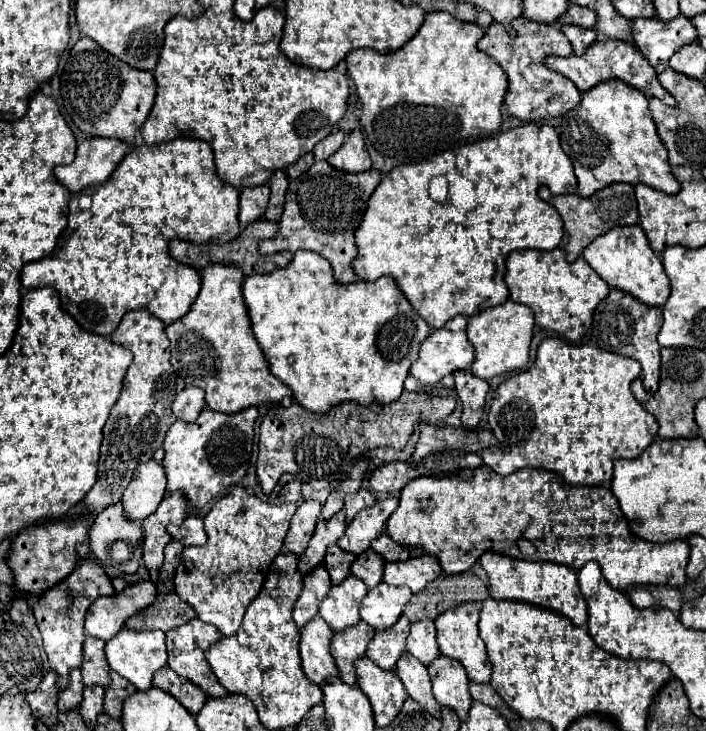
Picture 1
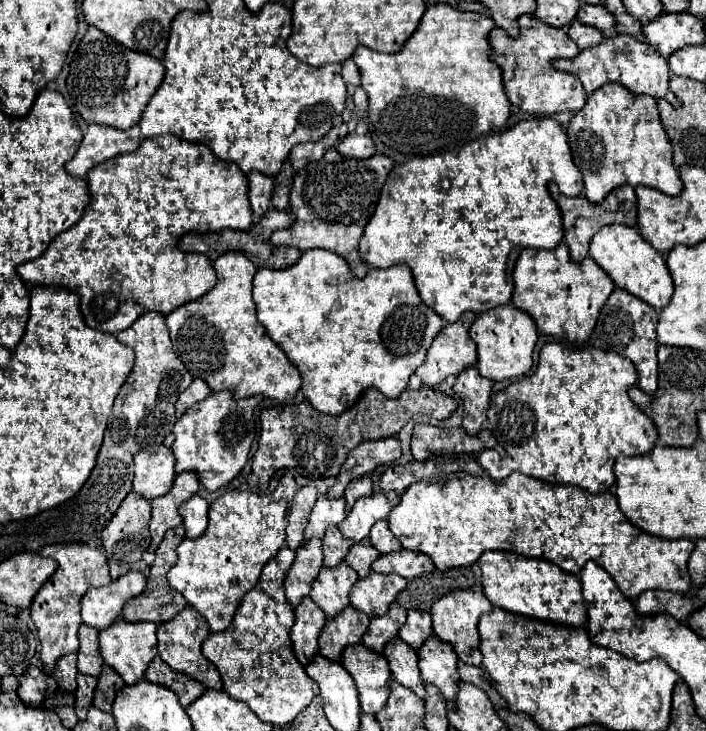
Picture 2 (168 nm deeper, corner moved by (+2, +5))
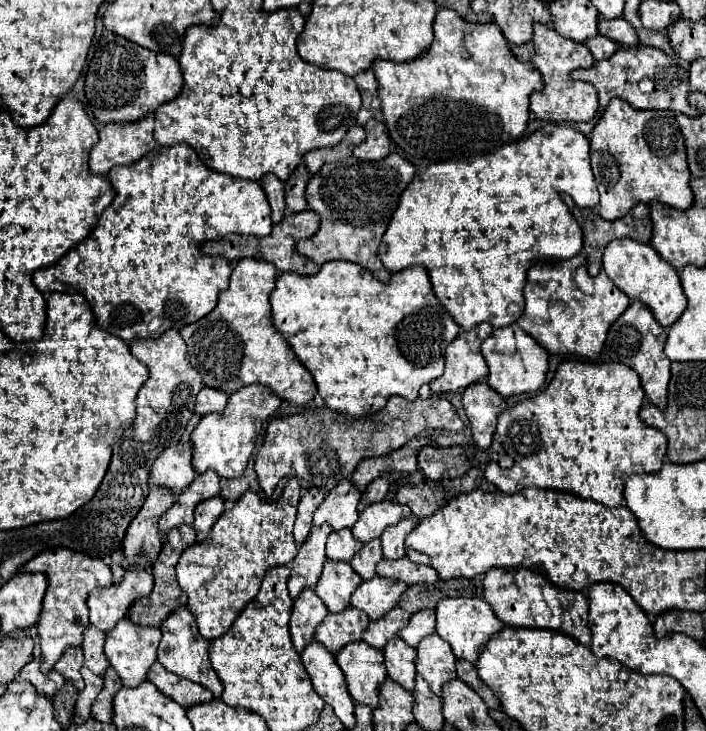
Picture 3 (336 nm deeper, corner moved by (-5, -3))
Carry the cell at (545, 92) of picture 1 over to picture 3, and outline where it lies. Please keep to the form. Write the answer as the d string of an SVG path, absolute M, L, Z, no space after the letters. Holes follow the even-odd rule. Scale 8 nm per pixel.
M534 23L534 35L528 43L516 47L512 45L512 53L520 61L530 61L534 63L542 77L544 77L544 89L538 93L532 93L530 97L530 111L544 121L554 121L554 123L578 123L578 121L592 121L598 113L598 95L594 85L584 83L584 81L574 81L570 73L578 67L590 67L594 65L594 57L590 49L586 49L584 43L576 43L572 39L562 37L556 33L550 25Z

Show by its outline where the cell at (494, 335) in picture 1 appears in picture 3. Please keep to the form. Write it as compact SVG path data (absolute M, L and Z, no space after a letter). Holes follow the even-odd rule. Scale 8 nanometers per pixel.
M516 323L496 329L492 337L482 343L482 355L490 367L488 383L502 397L536 393L542 389L548 373L548 353L542 349L528 333L524 333Z

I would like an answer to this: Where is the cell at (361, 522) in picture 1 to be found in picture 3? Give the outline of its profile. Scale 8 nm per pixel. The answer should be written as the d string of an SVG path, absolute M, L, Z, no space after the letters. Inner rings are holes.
M384 499L380 503L368 505L368 509L364 509L360 513L356 525L352 527L352 533L358 541L368 543L368 541L380 537L386 527L396 525L398 521L410 516L412 516L412 512L408 506Z

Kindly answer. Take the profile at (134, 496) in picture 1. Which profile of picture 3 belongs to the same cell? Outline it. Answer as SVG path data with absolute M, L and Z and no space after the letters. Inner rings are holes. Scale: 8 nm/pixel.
M178 443L164 449L164 453L154 461L150 471L150 487L168 487L174 491L184 491L196 473L192 467L192 445Z

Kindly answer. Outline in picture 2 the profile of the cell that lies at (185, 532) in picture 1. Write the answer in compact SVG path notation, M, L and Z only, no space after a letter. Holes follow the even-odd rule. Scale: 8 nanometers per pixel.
M195 495L189 501L185 501L183 505L179 505L179 515L183 519L187 537L191 537L191 539L201 537L201 533L207 527L207 509L209 509L209 505L199 495Z

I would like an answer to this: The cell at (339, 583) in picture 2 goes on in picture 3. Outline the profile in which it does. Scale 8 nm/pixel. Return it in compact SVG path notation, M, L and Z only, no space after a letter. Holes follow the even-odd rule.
M326 561L320 581L316 583L318 597L326 603L328 611L340 613L350 605L354 589L360 585L356 571L344 561Z

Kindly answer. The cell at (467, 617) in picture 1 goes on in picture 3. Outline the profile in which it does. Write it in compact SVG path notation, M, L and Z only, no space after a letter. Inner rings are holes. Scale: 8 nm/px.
M442 599L436 605L436 633L450 643L456 659L466 659L476 663L484 645L504 629L504 623L498 621L494 611L484 599Z

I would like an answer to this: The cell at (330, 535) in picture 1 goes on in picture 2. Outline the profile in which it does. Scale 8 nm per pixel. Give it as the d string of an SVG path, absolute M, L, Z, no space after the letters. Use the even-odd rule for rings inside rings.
M321 495L315 503L315 507L311 509L311 517L305 529L305 539L303 545L311 539L311 537L323 537L325 529L329 525L339 525L345 519L345 499L329 499L327 495Z

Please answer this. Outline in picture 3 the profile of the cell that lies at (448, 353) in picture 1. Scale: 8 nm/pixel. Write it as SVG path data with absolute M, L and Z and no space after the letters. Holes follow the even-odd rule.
M488 323L478 325L472 331L462 331L446 349L444 375L430 383L432 393L442 395L450 391L466 389L472 383L486 379L486 361L480 353L480 345L490 337L492 327Z

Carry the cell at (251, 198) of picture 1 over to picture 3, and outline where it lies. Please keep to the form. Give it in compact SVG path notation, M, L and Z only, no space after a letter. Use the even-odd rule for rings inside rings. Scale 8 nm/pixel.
M266 175L262 181L260 181L268 201L270 201L270 207L272 207L272 221L278 223L282 221L284 217L284 211L286 211L286 205L284 205L284 181L278 181L278 177L274 175Z

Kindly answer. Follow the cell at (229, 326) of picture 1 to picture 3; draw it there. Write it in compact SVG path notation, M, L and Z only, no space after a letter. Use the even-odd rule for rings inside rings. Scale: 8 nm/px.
M240 259L232 271L230 287L220 293L214 311L182 327L180 335L188 345L190 363L202 375L204 385L232 395L246 385L260 383L292 405L306 405L316 395L316 383L272 323L270 293L276 287L276 275L278 269L266 261Z

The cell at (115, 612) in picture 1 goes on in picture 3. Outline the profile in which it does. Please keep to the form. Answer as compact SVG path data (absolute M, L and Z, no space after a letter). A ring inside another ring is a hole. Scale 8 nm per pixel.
M126 571L118 585L96 587L88 593L86 605L90 609L90 623L100 631L110 631L120 619L126 617L130 605L150 595L152 575L146 571Z

